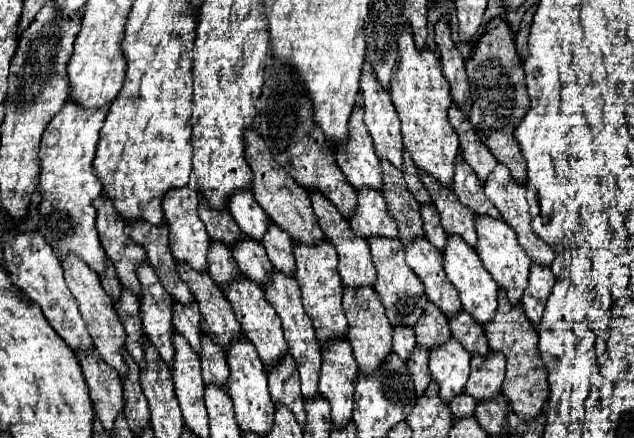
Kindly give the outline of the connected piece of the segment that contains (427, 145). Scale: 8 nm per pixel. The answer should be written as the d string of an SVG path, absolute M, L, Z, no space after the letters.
M407 29L399 37L399 61L391 77L391 99L401 119L405 149L419 171L435 177L443 187L451 187L455 175L455 157L459 155L459 141L447 119L447 111L453 103L449 95L449 85L441 73L439 55L429 49L417 51L413 37Z

